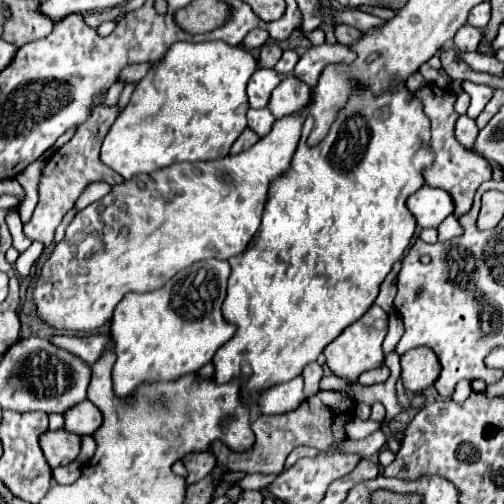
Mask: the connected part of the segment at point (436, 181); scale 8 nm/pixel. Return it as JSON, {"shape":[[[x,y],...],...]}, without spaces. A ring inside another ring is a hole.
{"shape":[[[425,85],[419,91],[415,91],[415,97],[419,101],[423,101],[425,105],[425,113],[431,119],[431,151],[435,155],[433,163],[423,169],[423,179],[425,185],[429,187],[439,187],[447,193],[451,193],[453,203],[455,203],[455,217],[461,217],[463,213],[467,213],[471,209],[473,203],[473,195],[477,191],[477,187],[491,179],[491,167],[489,161],[485,157],[479,157],[473,151],[467,151],[455,137],[455,121],[459,117],[459,113],[455,111],[455,93],[451,89],[441,89],[437,85]]]}

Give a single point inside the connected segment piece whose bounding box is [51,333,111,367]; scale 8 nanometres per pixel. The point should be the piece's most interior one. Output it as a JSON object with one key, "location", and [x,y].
{"location":[88,349]}

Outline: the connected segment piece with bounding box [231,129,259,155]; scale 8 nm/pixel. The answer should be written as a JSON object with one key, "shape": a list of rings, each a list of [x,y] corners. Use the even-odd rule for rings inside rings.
{"shape":[[[245,129],[243,133],[241,133],[241,137],[233,143],[233,147],[231,147],[231,153],[241,153],[241,151],[245,151],[245,149],[249,149],[249,147],[253,147],[255,143],[259,141],[259,135],[257,133],[253,133],[251,129]]]}

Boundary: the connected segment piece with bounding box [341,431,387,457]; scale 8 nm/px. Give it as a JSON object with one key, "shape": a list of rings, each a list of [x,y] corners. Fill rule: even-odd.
{"shape":[[[375,431],[367,439],[361,439],[361,441],[345,441],[341,449],[347,453],[359,453],[361,457],[373,457],[375,453],[379,453],[379,449],[385,445],[385,441],[387,439],[385,439],[383,431]]]}

